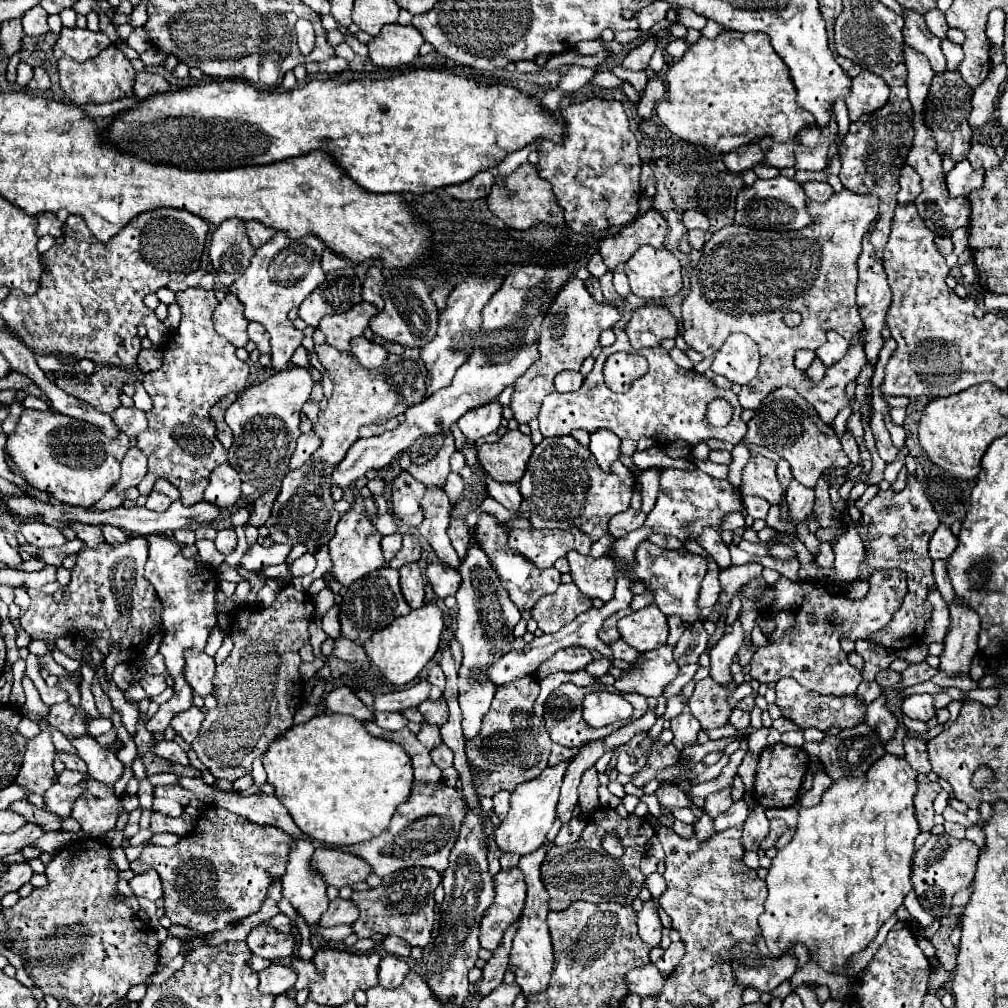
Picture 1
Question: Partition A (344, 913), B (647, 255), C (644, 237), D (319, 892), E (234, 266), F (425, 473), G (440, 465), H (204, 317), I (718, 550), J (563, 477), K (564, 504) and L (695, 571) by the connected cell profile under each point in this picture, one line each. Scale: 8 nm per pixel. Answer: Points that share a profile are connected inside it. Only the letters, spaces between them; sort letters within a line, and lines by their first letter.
A
B
C
D
E
F G
H
I
J K
L

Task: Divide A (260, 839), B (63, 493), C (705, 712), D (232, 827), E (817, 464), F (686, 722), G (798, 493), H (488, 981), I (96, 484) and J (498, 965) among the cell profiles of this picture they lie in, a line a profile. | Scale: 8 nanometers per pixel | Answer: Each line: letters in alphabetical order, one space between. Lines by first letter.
A D
B I
C
E
F
G
H J

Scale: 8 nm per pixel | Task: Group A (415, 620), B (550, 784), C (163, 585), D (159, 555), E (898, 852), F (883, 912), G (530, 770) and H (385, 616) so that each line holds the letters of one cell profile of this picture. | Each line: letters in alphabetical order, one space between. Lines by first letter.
A
B
C D
E F
G
H

